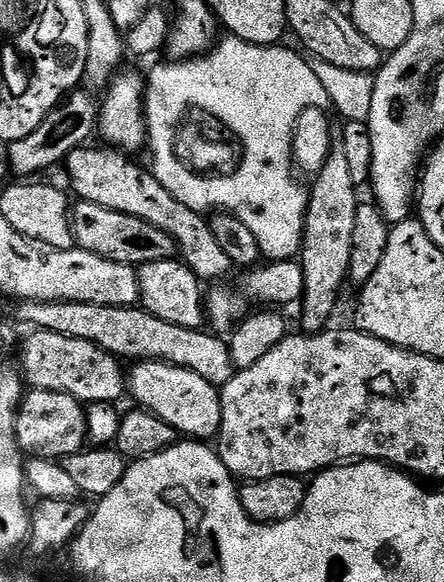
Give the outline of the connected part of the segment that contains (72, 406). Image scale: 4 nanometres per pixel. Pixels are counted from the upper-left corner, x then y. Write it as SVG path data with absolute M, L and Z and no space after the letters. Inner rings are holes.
M32 388L21 399L16 409L16 441L25 457L60 462L70 454L85 451L89 440L85 405L70 394Z

